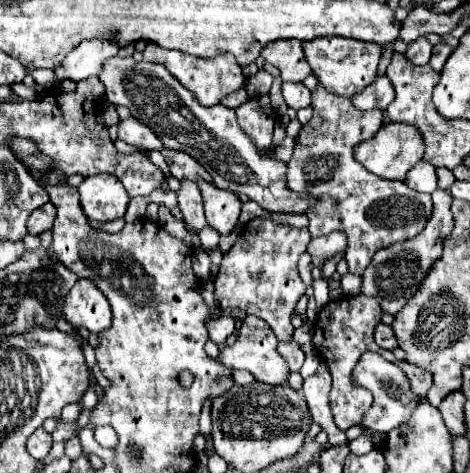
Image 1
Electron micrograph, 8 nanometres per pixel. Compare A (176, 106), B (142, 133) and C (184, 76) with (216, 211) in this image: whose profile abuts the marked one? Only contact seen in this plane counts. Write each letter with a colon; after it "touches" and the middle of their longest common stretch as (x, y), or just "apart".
A: touches (224, 189)
B: apart
C: apart

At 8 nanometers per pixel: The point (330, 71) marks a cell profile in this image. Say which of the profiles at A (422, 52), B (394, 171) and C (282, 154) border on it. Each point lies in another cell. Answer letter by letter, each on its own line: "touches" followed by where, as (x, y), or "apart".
A: apart
B: apart
C: apart

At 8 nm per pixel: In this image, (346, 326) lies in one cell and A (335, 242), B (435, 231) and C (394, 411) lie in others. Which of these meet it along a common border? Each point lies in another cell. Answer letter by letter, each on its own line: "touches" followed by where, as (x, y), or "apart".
A: apart
B: touches (372, 300)
C: touches (366, 386)

